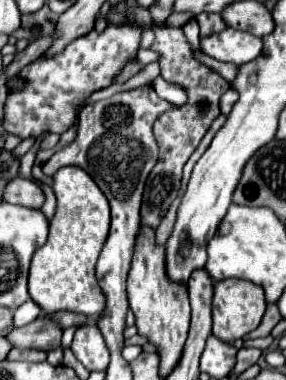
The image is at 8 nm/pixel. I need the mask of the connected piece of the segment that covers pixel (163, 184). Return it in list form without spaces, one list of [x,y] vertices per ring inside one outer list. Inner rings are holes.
[[[164,26],[164,28],[154,28],[154,32],[156,32],[156,42],[154,42],[152,50],[162,54],[162,58],[160,58],[162,74],[160,76],[170,84],[182,86],[188,94],[188,100],[186,100],[186,104],[178,106],[176,110],[166,110],[154,122],[154,138],[158,142],[160,154],[158,154],[158,162],[156,162],[154,170],[150,172],[150,176],[146,180],[142,208],[140,208],[140,226],[148,226],[152,230],[158,228],[162,216],[168,212],[170,204],[176,200],[176,196],[180,192],[180,184],[182,184],[182,168],[188,162],[188,158],[192,156],[192,152],[198,148],[198,144],[204,138],[210,124],[220,116],[220,96],[230,88],[230,84],[220,74],[216,74],[214,70],[210,70],[208,66],[204,66],[202,62],[198,62],[194,58],[182,28]]]

